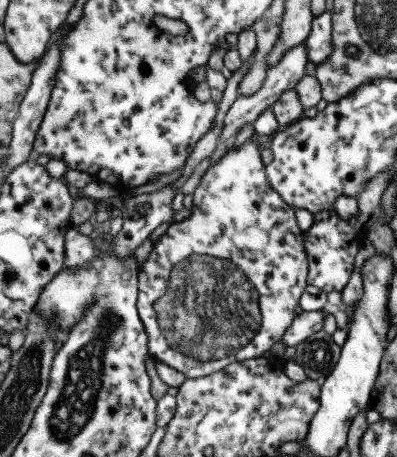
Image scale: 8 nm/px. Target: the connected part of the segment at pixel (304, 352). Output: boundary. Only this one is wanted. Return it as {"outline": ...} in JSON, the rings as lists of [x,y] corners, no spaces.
{"outline":[[[323,330],[310,335],[296,345],[292,361],[304,369],[308,378],[323,381],[337,365],[341,347],[334,343],[332,335]]]}

